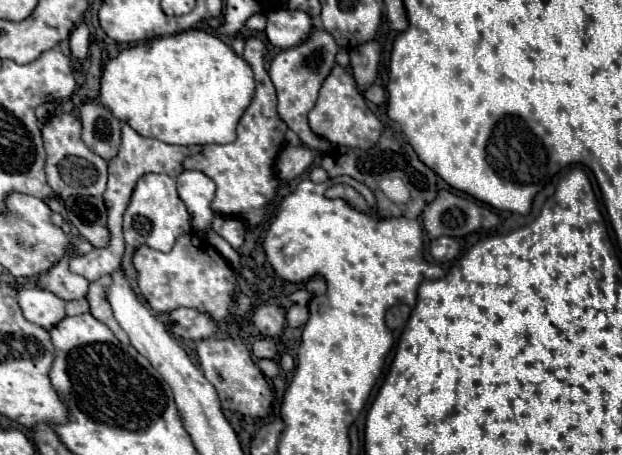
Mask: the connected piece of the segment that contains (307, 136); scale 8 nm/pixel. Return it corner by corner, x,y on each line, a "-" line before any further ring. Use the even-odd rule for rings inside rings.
314,30
312,36
306,42
302,42
300,46
280,52
272,60
272,66
270,66
270,78
272,78
272,84
274,84
276,94
278,94
278,116
280,116
280,120
284,120
286,126
290,130
294,130
306,146
320,150
320,152
328,152
330,142
324,138
318,138
310,130
308,112
316,104
318,90
320,90
324,78
330,74
332,66
336,64
336,60
334,60
336,52
338,52
338,46
336,46
334,38
326,30

